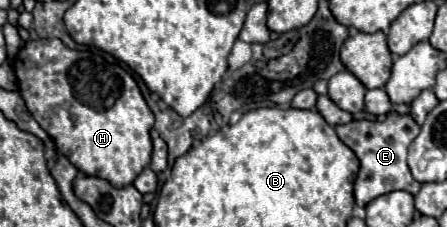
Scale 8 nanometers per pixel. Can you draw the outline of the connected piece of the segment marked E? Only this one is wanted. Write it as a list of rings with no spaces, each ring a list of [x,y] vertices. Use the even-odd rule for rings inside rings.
[[[391,112],[385,122],[369,122],[369,120],[353,120],[349,124],[335,126],[337,136],[345,146],[349,146],[359,162],[359,174],[355,178],[355,202],[357,206],[365,208],[369,202],[375,198],[395,192],[395,190],[405,190],[411,196],[415,196],[421,188],[421,184],[411,176],[411,170],[407,166],[407,150],[409,144],[417,138],[419,126],[411,116],[401,116],[397,112]]]

